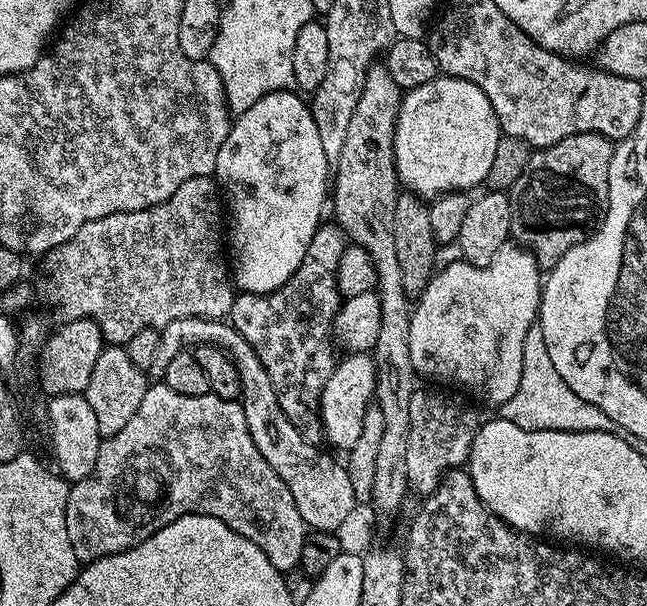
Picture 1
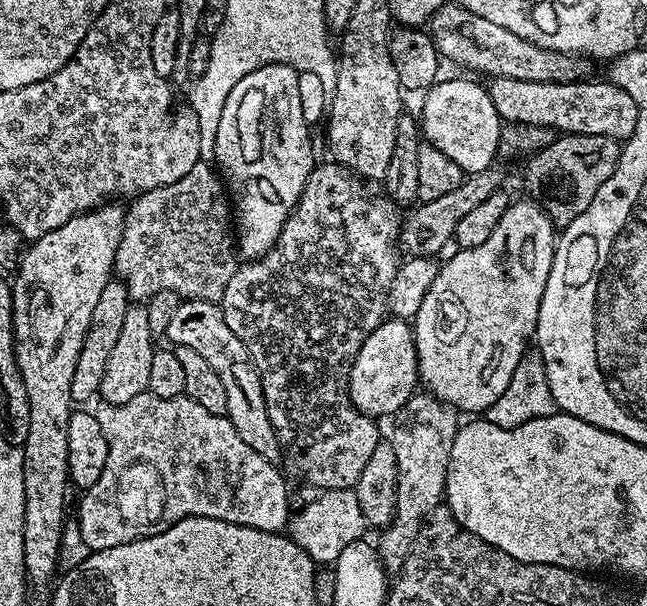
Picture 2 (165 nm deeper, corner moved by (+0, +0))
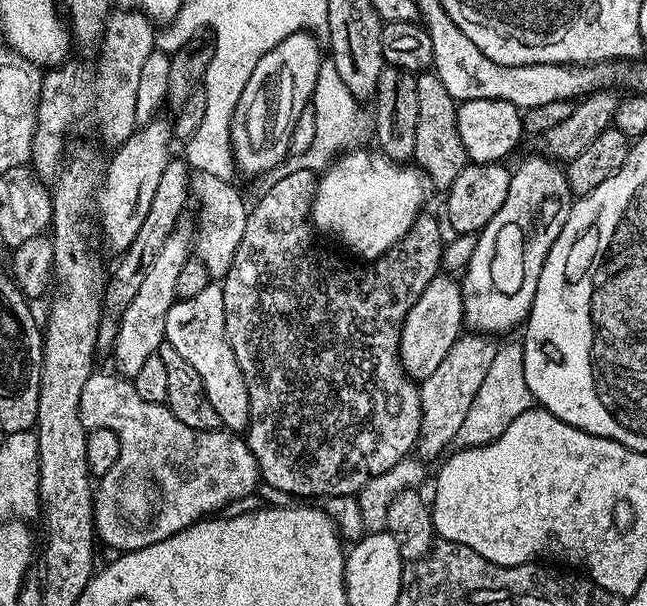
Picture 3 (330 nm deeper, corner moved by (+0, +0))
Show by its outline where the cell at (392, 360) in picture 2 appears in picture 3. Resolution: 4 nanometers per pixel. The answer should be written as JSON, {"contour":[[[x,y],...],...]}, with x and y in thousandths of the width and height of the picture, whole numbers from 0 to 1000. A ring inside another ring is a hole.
{"contour":[[[675,452],[652,479],[646,498],[634,505],[634,518],[628,518],[628,531],[618,546],[618,596],[624,616],[648,630],[665,624],[671,611],[689,591],[696,571],[714,551],[717,533],[717,493],[711,483],[711,462],[692,452]]]}

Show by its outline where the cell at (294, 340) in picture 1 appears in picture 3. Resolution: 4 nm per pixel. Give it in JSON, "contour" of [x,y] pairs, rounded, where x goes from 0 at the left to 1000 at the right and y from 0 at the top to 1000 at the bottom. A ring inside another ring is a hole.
{"contour":[[[464,281],[457,287],[444,289],[436,300],[413,314],[400,325],[402,332],[388,338],[380,366],[380,380],[374,386],[374,399],[362,419],[362,432],[351,455],[345,457],[346,517],[349,518],[349,551],[355,571],[362,578],[362,591],[368,591],[368,604],[374,604],[374,617],[380,624],[380,637],[386,650],[386,690],[380,708],[380,724],[396,757],[402,777],[402,790],[411,800],[428,805],[433,812],[447,812],[451,818],[539,818],[549,820],[572,789],[584,789],[584,782],[597,782],[615,762],[621,762],[646,733],[649,718],[649,644],[637,622],[624,616],[618,596],[618,546],[628,531],[628,518],[634,518],[634,505],[646,498],[652,479],[665,472],[668,460],[682,447],[686,427],[688,391],[680,391],[680,370],[671,358],[651,353],[637,368],[634,380],[615,401],[586,429],[567,437],[569,449],[556,442],[536,442],[519,422],[505,422],[488,411],[482,398],[485,376],[479,368],[482,328],[488,318],[490,285]]]}

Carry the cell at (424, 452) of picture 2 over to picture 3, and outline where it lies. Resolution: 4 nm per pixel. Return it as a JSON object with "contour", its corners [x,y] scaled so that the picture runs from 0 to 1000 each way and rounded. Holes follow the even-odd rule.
{"contour":[[[713,551],[696,571],[689,591],[665,617],[665,624],[648,629],[649,668],[649,718],[646,724],[648,744],[662,752],[674,752],[679,746],[694,744],[692,731],[703,728],[714,690],[726,677],[726,663],[733,663],[733,650],[739,650],[739,637],[751,630],[751,617],[757,611],[757,597],[764,597],[764,584],[770,573],[768,563],[754,551]]]}

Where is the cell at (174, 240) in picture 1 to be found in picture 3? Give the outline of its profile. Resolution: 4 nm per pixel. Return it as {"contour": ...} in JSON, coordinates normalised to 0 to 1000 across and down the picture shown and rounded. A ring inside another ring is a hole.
{"contour":[[[317,284],[298,289],[297,294],[297,323],[301,335],[303,330],[309,335],[309,370],[306,363],[300,376],[300,416],[328,459],[351,455],[380,380],[386,343],[382,335],[377,338],[365,307],[360,299],[331,294],[331,287]]]}

